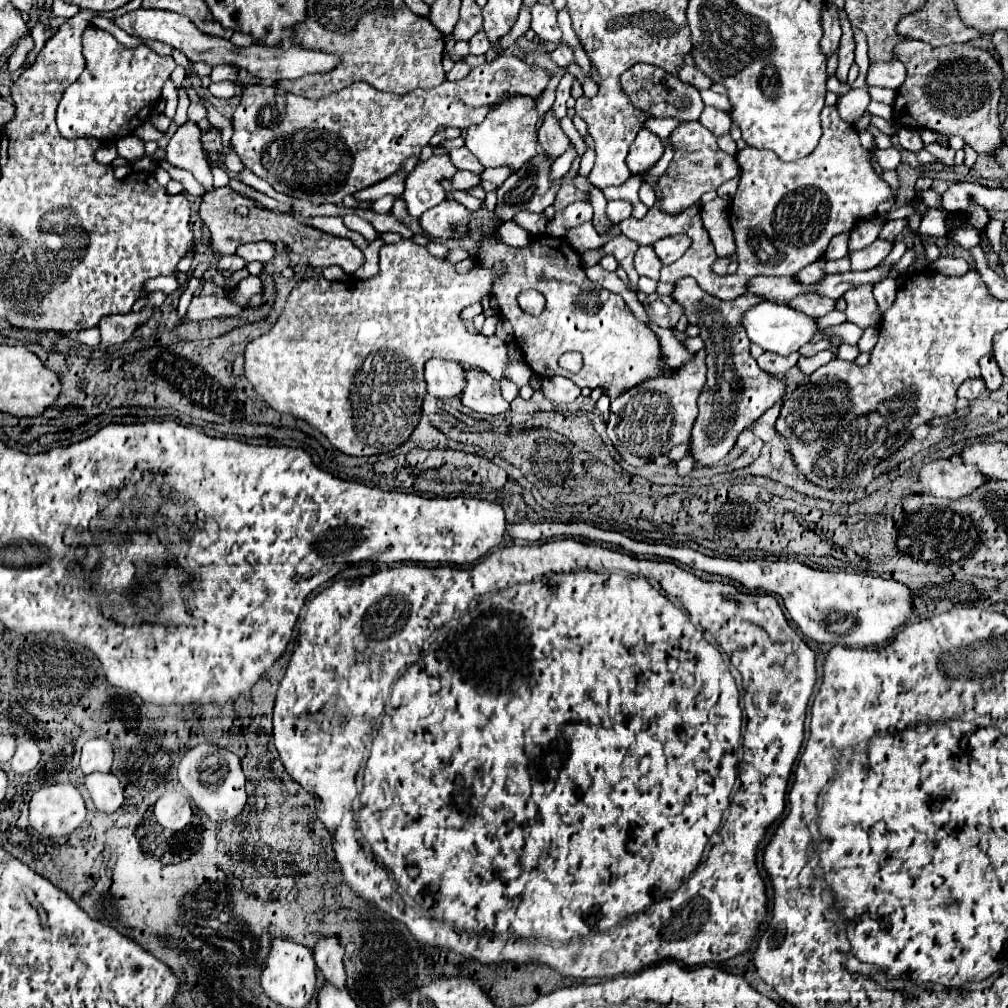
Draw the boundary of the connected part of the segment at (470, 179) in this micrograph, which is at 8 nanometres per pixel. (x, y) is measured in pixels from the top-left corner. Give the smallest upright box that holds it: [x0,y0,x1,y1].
[450,171,480,191]

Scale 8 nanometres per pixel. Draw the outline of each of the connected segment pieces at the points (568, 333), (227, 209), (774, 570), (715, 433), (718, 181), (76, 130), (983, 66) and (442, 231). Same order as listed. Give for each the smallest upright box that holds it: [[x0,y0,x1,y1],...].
[[478,235,676,399],[200,187,362,275],[506,523,912,647],[674,277,784,465],[658,121,740,215],[58,25,176,141],[892,41,1002,155],[420,201,470,239]]

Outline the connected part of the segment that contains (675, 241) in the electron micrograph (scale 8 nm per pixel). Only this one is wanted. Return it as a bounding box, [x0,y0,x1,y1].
[654,235,692,265]

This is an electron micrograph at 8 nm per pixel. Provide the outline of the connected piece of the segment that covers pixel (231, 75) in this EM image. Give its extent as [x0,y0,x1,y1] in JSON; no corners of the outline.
[210,65,238,83]

